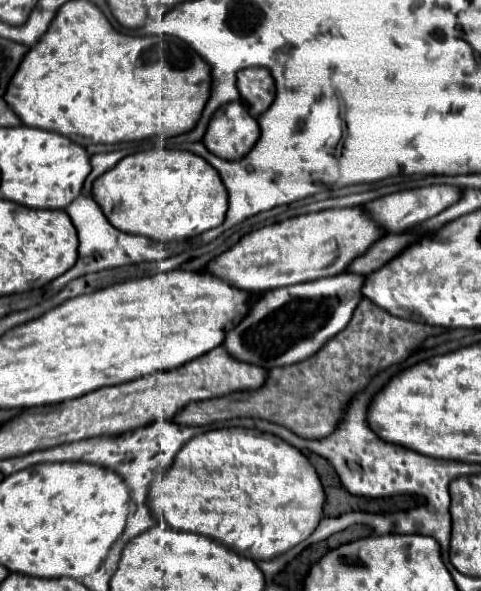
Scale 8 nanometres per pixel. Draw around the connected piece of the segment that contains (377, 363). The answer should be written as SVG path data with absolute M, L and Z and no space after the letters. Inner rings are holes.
M363 298L355 308L347 328L331 338L331 342L327 342L325 348L313 358L293 366L273 368L259 390L235 392L223 398L187 404L171 418L171 422L181 426L205 426L231 418L261 418L285 426L301 438L323 438L333 432L341 418L343 406L357 390L367 386L371 374L391 364L403 362L427 336L441 332L443 330L427 324L393 318Z

